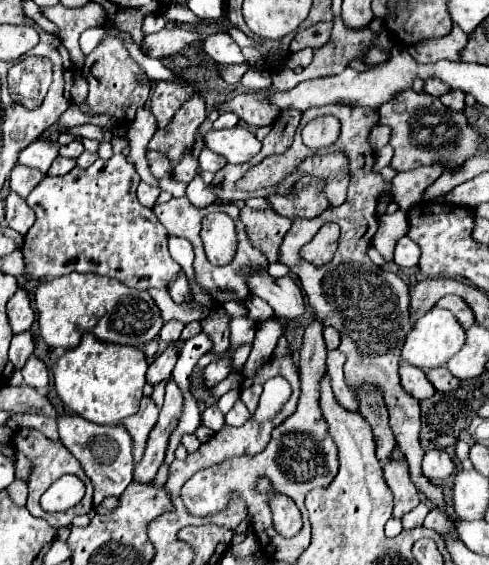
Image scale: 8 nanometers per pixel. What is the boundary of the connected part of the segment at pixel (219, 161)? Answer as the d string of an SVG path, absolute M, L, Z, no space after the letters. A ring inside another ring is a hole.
M204 147L198 155L198 161L200 161L200 171L210 171L210 173L216 173L218 169L222 169L226 165L226 159L214 151L210 151L208 147Z

